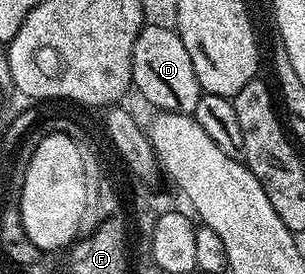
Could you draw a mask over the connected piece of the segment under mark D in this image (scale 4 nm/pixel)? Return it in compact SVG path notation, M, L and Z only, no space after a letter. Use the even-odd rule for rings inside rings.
M142 26L133 50L133 87L158 112L174 111L192 115L199 97L203 94L191 65L191 53L183 46L177 32L171 28Z

